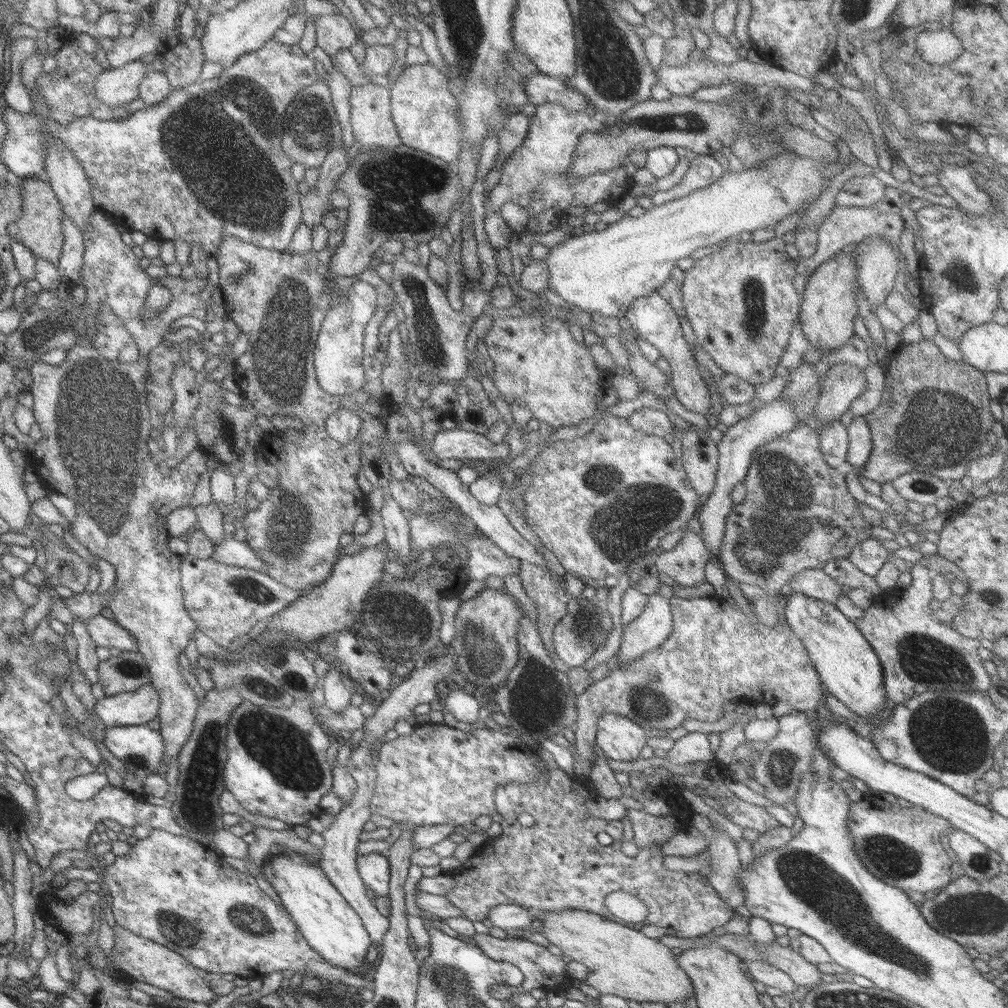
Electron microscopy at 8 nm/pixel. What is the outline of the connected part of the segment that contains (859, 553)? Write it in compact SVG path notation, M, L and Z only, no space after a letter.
M871 536L858 542L851 547L847 560L857 568L872 577L885 561L893 559L893 554L885 550L878 542L877 538Z

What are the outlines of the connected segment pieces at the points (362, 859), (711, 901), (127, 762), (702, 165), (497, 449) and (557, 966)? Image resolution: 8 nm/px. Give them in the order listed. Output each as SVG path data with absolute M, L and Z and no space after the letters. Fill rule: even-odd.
M371 852L365 855L357 855L355 859L356 870L367 888L375 898L386 896L389 882L389 862L382 853Z
M537 778L527 784L505 784L497 786L493 792L496 813L501 816L501 835L488 838L477 852L466 855L465 862L454 870L447 872L453 879L453 887L445 891L443 897L456 909L463 913L469 922L479 922L486 918L489 908L500 904L515 904L542 911L580 910L606 918L611 922L619 922L604 907L603 899L609 892L623 891L638 898L646 908L647 919L641 923L628 924L639 931L642 926L659 926L665 932L677 938L695 938L709 934L710 930L722 926L736 914L719 899L719 895L711 888L705 876L693 872L671 871L663 866L661 846L663 843L649 844L641 848L633 856L625 856L621 852L622 824L617 820L606 822L599 818L590 818L585 810L588 798L569 792L554 792L547 782L548 778ZM519 814L528 814L533 818L529 828L521 826L517 821ZM604 832L613 839L607 846L596 842L596 834Z
M145 725L105 728L102 743L113 758L141 780L156 774L164 750L158 732Z
M693 155L687 170L677 184L670 185L665 191L655 191L649 196L653 206L660 206L667 202L685 197L694 190L699 190L715 182L723 171L721 166L711 155Z
M461 429L437 431L431 439L430 451L439 460L494 460L501 462L509 454L506 442L491 444L487 437L475 432Z
M474 933L471 937L473 938L473 945L475 944L485 956L489 956L490 960L511 964L521 972L521 984L516 984L516 990L513 993L528 993L535 988L555 992L561 988L561 982L566 985L565 982L569 976L564 971L566 964L560 956L551 954L545 947L527 940L527 937L506 936L504 939L497 939L483 933Z

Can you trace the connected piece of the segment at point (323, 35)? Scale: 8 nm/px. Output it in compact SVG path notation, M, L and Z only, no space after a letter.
M341 14L317 16L313 24L315 46L321 48L329 58L359 41L349 21Z

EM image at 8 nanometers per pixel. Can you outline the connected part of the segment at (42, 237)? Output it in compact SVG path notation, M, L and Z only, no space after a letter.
M29 177L21 181L18 194L20 195L20 214L6 227L7 235L11 241L27 248L35 258L43 258L52 266L56 266L63 243L58 224L63 214L51 187L39 178Z

